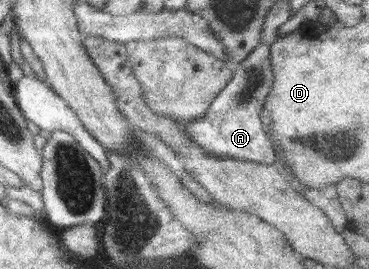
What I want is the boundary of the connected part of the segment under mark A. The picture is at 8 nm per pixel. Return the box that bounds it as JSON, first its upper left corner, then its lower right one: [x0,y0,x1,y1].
[185,43,275,165]

